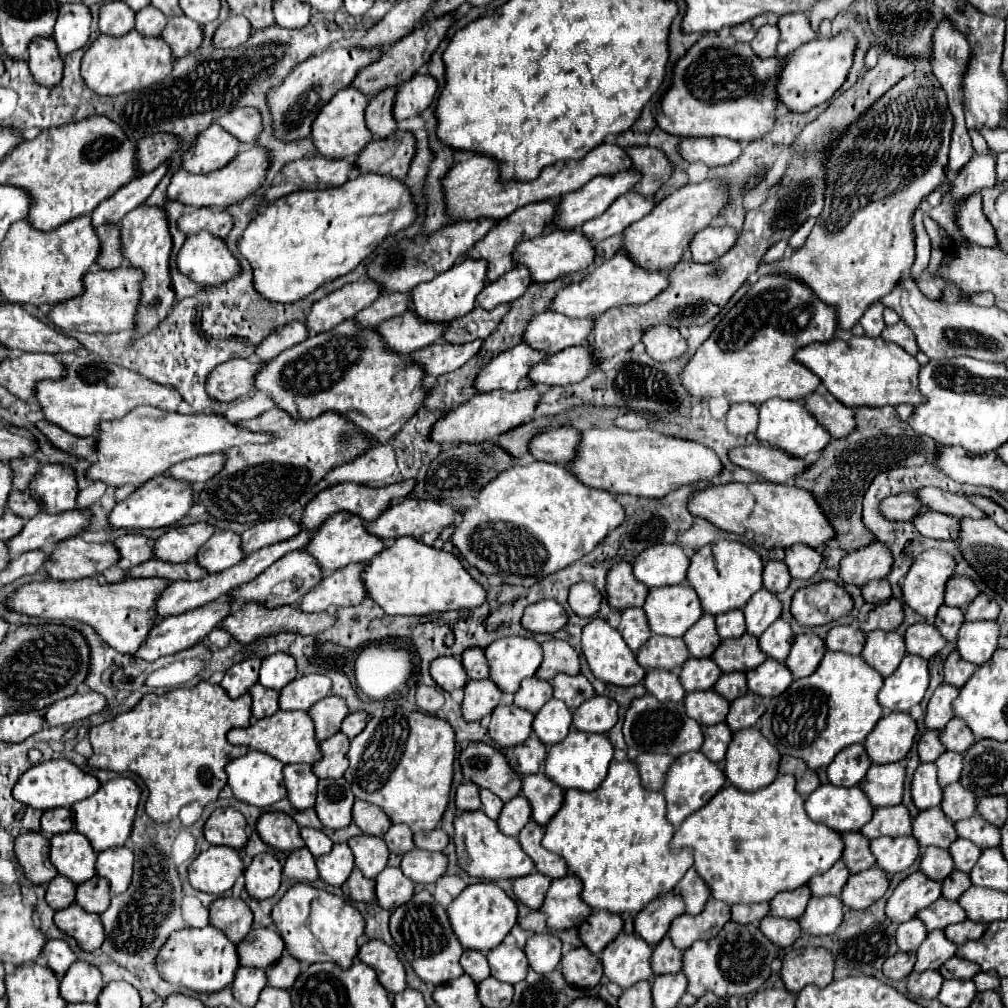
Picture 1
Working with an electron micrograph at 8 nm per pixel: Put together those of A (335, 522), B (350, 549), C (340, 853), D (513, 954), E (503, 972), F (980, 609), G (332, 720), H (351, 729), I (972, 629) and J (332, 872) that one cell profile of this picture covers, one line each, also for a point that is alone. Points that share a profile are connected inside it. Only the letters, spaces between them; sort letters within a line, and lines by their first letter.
A B
C J
D E
F
G
H
I

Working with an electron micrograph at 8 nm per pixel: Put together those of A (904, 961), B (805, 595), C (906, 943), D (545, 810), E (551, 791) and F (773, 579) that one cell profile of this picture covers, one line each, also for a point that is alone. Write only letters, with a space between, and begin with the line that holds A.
A
B
C
D E
F

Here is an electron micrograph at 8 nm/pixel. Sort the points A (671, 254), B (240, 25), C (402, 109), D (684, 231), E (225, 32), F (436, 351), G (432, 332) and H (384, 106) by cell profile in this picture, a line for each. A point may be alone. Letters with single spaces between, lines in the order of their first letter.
A D
B E
C
F
G
H

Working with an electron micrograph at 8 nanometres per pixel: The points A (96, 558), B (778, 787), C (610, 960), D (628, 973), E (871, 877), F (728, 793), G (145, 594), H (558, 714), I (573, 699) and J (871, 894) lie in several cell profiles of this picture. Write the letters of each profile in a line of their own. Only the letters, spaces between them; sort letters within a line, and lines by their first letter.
A
B F
C D
E J
G
H
I

